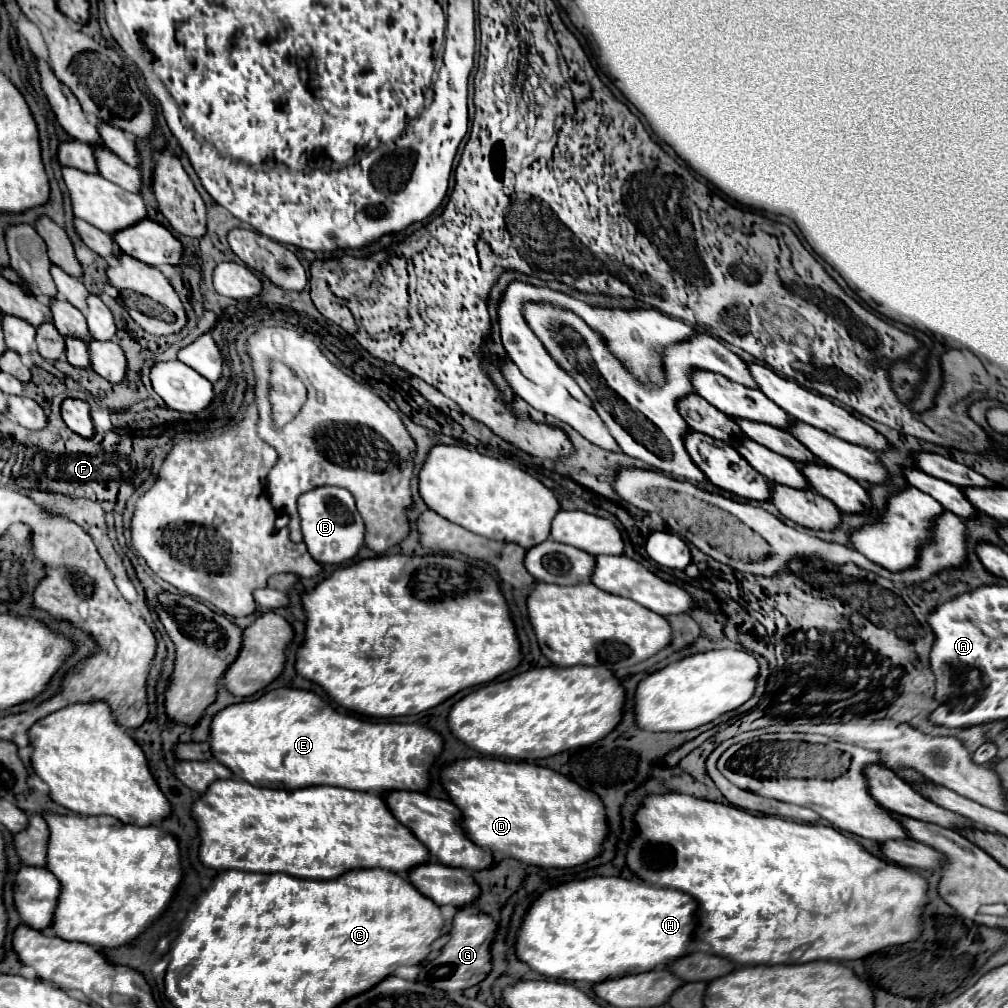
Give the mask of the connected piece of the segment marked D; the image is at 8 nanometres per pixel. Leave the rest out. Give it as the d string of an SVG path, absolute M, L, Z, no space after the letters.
M467 758L445 766L441 780L451 802L455 802L463 814L461 826L465 828L465 834L499 858L511 856L519 862L541 868L573 868L597 858L603 850L609 822L601 798L593 790L579 786L551 768L497 758Z

